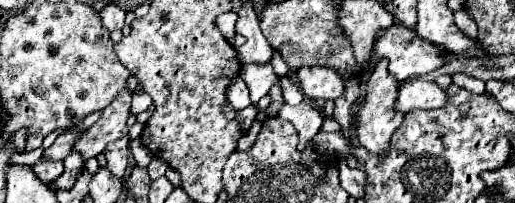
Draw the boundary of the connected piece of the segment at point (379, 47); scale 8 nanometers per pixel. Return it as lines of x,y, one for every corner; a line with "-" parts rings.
393,25
383,31
379,41
375,41
375,53
371,61
389,59
389,71
405,81
413,75
427,75
447,63
447,49
423,41
413,29
405,25

